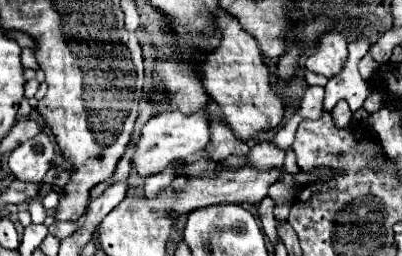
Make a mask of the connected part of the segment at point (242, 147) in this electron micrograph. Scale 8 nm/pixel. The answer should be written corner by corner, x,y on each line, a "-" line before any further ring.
209,114
209,124
211,124
211,140
209,140
209,146
205,146
205,156
211,162
225,162
229,156
247,158
255,142
237,140
231,134
231,128
215,114

